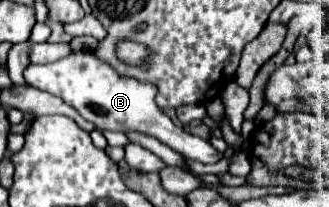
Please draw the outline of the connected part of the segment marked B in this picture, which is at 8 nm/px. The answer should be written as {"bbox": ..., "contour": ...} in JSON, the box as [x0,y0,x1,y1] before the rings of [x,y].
{"bbox":[25,49,221,163],"contour":[[[81,49],[73,51],[69,57],[63,57],[61,61],[47,63],[47,65],[35,65],[31,63],[25,69],[25,83],[33,85],[35,89],[47,91],[51,95],[61,97],[67,105],[79,111],[79,115],[87,121],[91,121],[97,129],[109,129],[109,131],[137,131],[143,135],[151,135],[171,147],[173,151],[181,153],[185,159],[199,161],[199,163],[217,163],[221,159],[221,153],[215,151],[207,141],[199,139],[197,135],[187,133],[183,127],[177,127],[155,103],[157,85],[153,83],[141,83],[133,77],[119,75],[109,63],[99,59],[93,51]]]}

